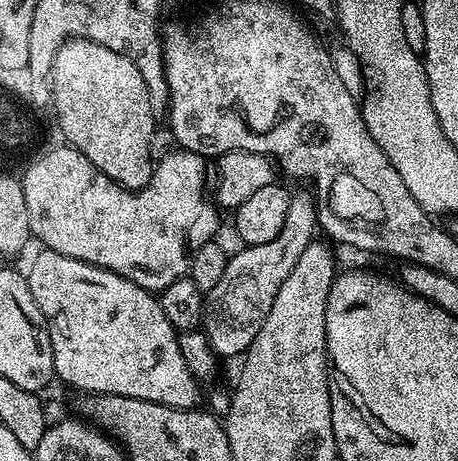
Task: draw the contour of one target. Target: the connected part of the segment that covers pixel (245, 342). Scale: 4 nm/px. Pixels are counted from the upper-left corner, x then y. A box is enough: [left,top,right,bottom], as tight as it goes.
[203,192,319,358]

